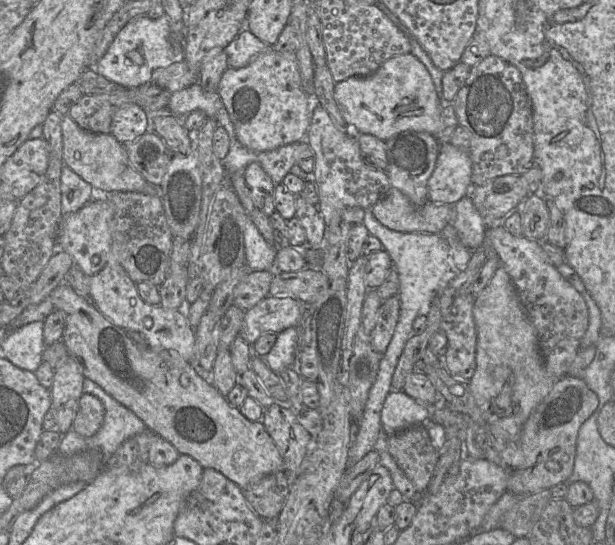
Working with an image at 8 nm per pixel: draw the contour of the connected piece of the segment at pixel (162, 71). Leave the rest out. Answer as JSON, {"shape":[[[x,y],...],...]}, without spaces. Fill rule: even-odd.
{"shape":[[[178,60],[167,67],[154,70],[151,82],[172,94],[197,83],[198,76],[184,60]]]}

